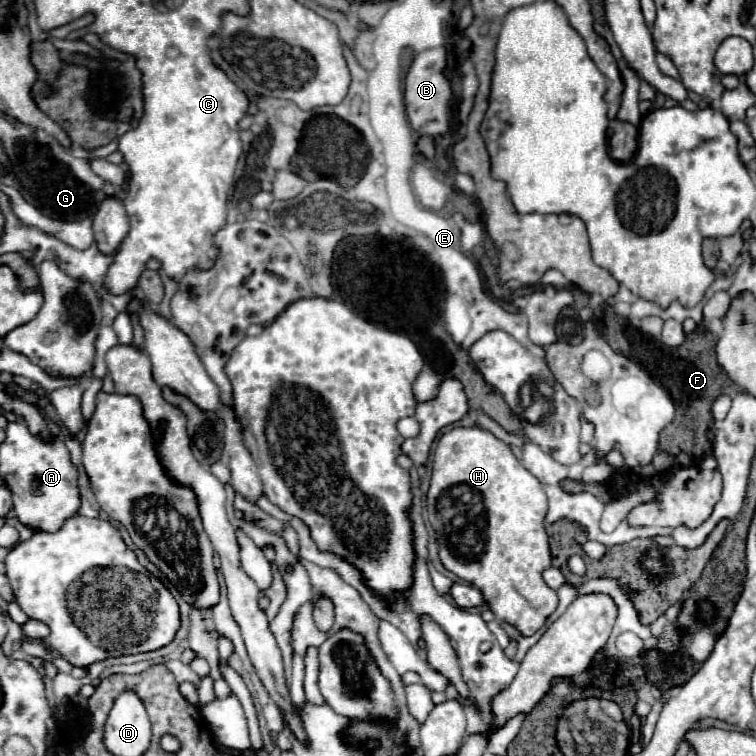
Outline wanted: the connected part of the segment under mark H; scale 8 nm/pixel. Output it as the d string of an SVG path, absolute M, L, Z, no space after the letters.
M454 427L444 433L434 449L432 479L428 489L428 519L436 531L438 555L442 565L456 577L482 591L486 605L496 619L510 623L522 637L534 635L556 611L558 595L550 589L542 573L552 565L544 517L548 511L542 483L514 457L510 447L480 427Z

